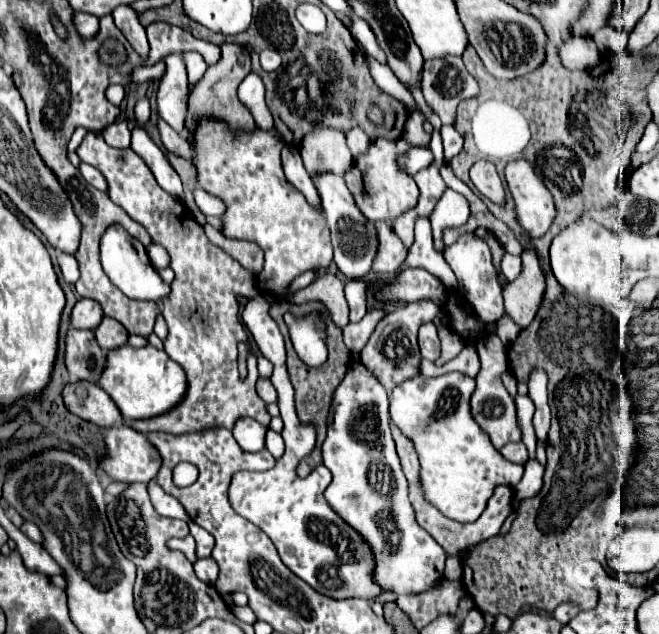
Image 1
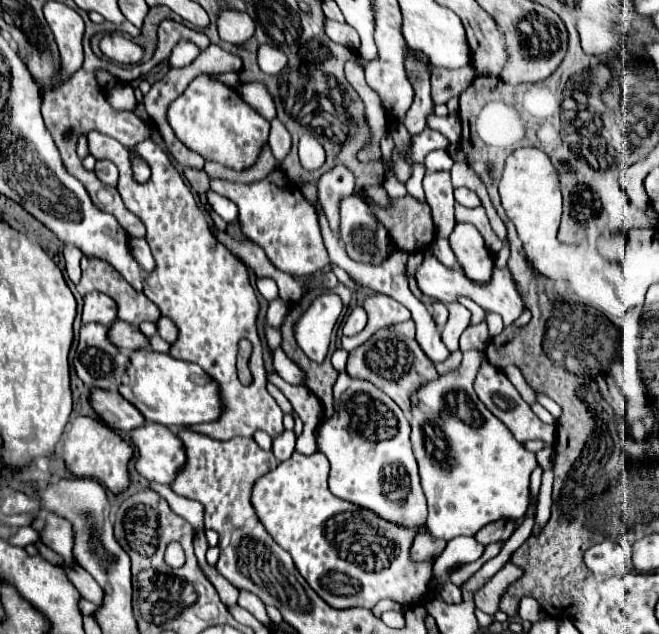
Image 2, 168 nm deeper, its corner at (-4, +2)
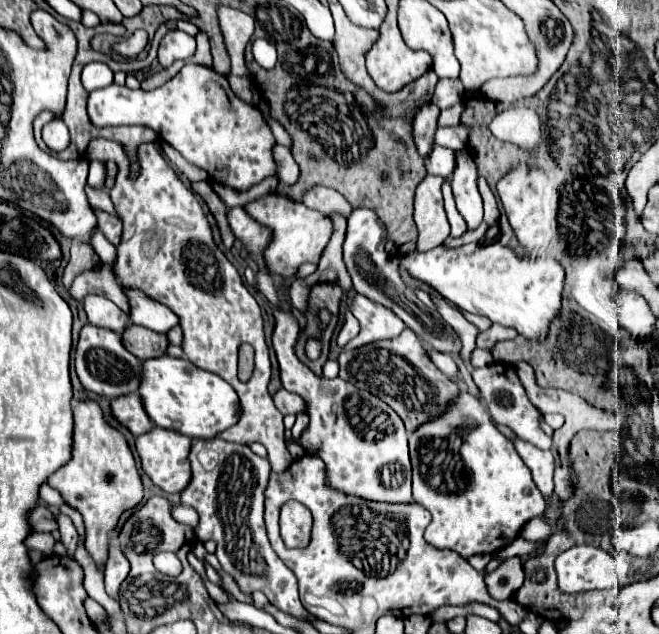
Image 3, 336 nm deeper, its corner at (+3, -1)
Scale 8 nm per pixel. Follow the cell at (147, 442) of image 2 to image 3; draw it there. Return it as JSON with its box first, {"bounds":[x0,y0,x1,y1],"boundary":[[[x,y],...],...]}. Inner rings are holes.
{"bounds":[135,427,191,493],"boundary":[[[153,427],[149,433],[139,435],[135,439],[135,447],[137,447],[137,453],[141,457],[143,471],[149,475],[149,479],[157,487],[161,487],[167,493],[179,493],[181,489],[185,489],[185,485],[191,479],[191,467],[189,467],[189,459],[187,459],[189,447],[191,447],[191,437],[181,435],[177,431]]]}

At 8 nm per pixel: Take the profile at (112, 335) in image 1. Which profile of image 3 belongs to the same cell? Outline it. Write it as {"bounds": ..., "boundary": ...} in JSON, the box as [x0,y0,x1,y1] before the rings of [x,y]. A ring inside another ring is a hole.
{"bounds":[121,321,167,361],"boundary":[[[131,321],[125,327],[125,331],[121,333],[121,339],[123,339],[123,345],[129,349],[129,353],[139,357],[141,361],[151,359],[151,357],[161,357],[161,355],[165,355],[165,349],[167,349],[165,335],[159,335],[145,327],[133,325]]]}

